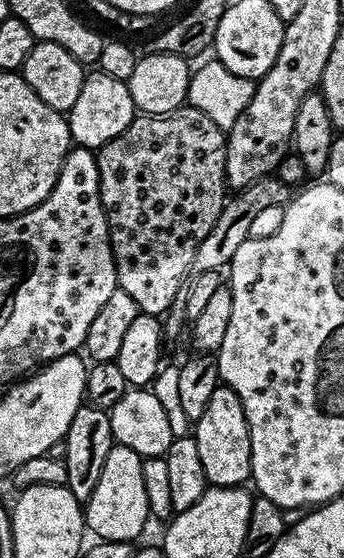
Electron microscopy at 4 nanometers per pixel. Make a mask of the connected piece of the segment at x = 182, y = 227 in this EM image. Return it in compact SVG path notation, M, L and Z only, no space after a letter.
M182 105L170 115L134 114L131 125L96 152L99 193L109 226L117 286L132 297L140 314L161 317L168 312L190 278L195 249L203 245L211 225L219 221L219 213L227 202L226 138L226 132L207 113Z

